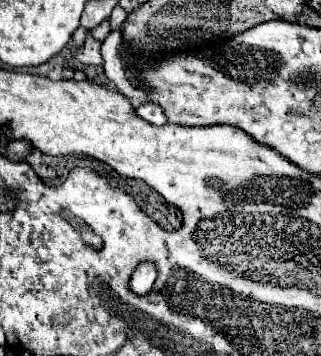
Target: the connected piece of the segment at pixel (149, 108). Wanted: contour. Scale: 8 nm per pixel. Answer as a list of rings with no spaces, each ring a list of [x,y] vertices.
[[[150,102],[150,104],[140,104],[140,106],[136,108],[136,114],[138,114],[140,118],[144,118],[146,122],[156,124],[156,126],[162,126],[162,124],[168,122],[164,110],[162,110],[158,104],[152,104],[152,102]]]

